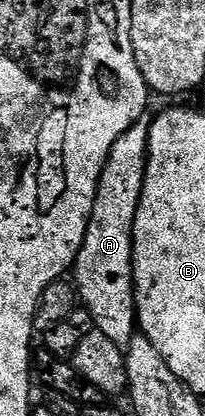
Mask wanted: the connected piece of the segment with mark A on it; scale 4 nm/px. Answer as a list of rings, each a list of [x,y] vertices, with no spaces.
[[[143,116],[113,147],[97,187],[89,227],[73,266],[73,284],[82,308],[93,315],[95,329],[126,351],[137,336],[135,319],[135,280],[133,279],[133,223],[145,183],[147,144],[152,118]]]

